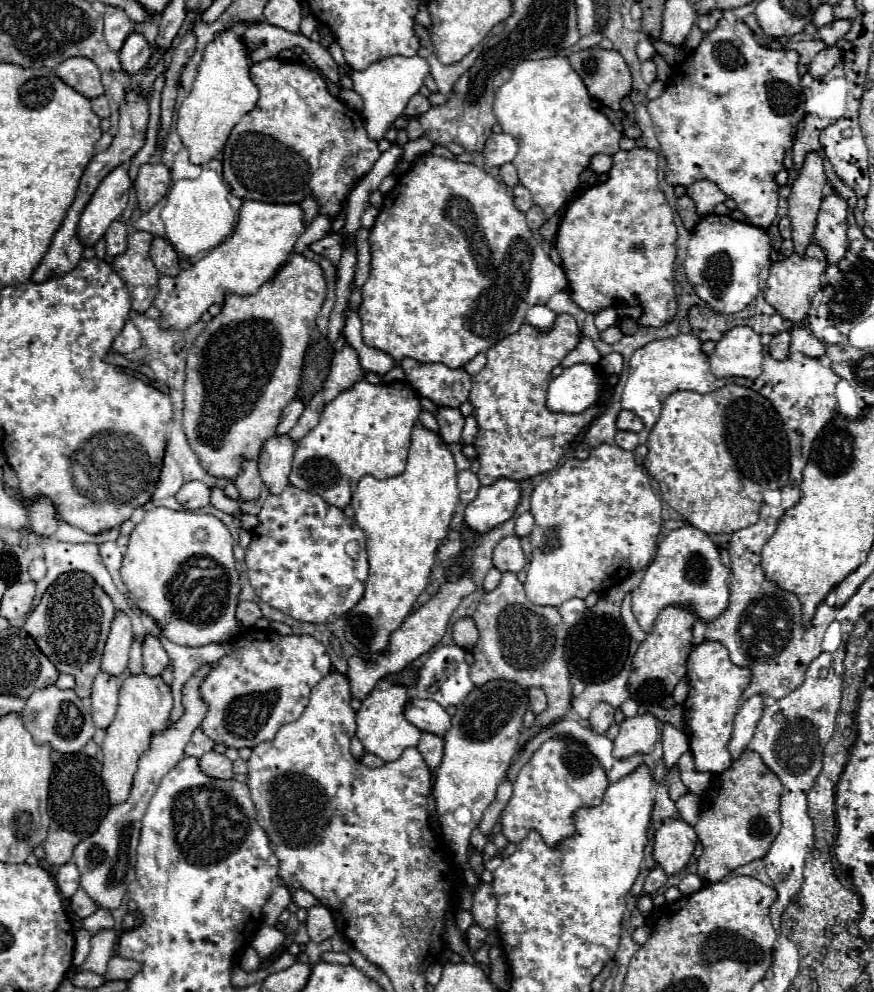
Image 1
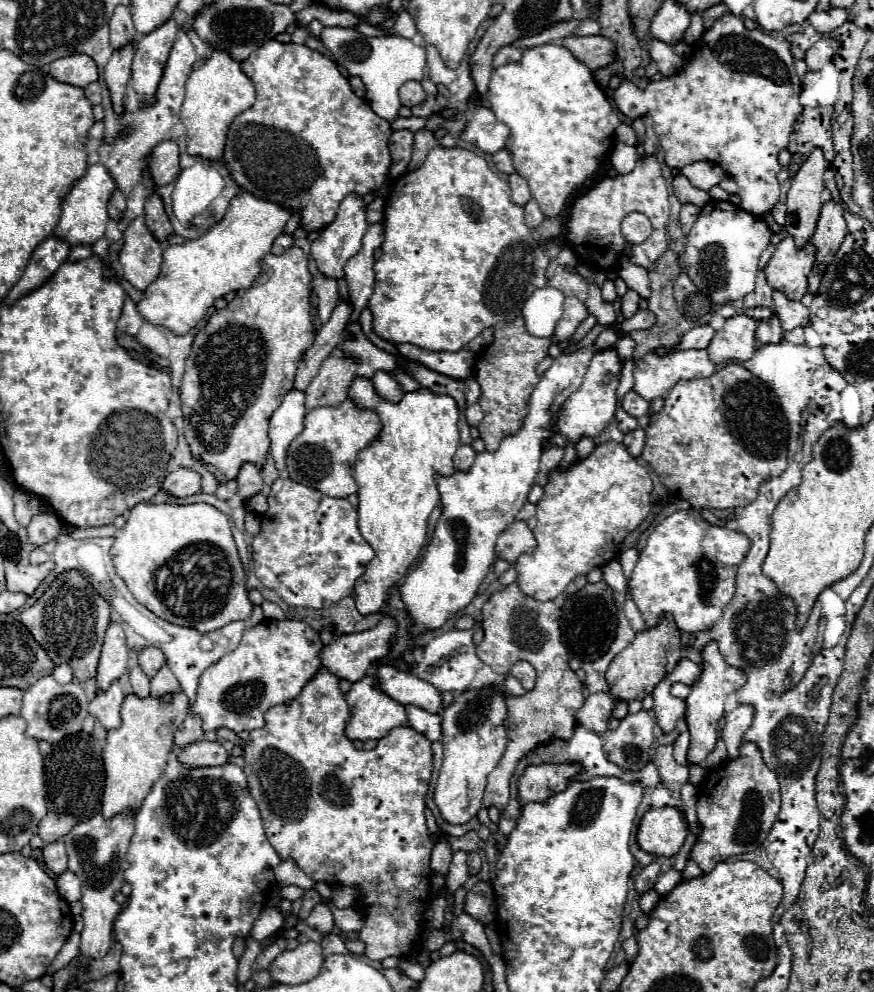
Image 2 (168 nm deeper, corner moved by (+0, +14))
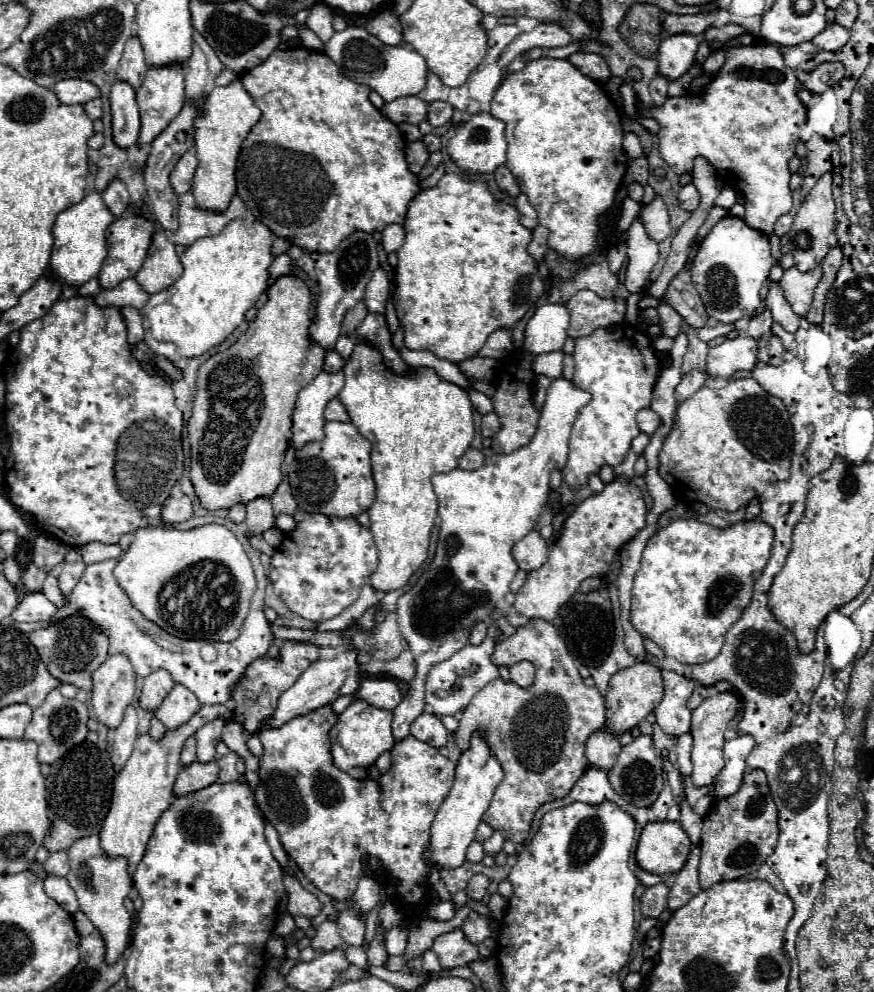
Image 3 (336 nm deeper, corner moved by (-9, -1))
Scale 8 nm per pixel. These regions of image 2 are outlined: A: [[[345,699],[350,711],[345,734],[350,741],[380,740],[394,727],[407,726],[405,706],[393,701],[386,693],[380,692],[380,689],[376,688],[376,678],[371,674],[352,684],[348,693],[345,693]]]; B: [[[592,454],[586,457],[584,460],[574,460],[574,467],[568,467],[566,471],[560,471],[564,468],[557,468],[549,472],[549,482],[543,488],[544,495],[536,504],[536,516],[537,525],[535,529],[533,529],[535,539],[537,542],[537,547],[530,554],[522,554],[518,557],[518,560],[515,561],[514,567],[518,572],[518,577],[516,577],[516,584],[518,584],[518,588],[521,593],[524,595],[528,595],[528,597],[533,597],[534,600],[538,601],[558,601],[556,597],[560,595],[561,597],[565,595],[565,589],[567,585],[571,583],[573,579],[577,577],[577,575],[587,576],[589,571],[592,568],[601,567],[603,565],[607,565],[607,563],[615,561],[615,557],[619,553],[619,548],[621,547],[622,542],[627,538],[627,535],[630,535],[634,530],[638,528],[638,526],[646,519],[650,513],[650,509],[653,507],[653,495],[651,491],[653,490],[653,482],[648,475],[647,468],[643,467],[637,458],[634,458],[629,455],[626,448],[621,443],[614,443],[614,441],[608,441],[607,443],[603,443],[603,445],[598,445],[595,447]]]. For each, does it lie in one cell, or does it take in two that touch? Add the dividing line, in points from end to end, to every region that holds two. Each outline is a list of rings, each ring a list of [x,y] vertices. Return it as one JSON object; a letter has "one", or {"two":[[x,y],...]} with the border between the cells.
{"A":"one","B":"one"}

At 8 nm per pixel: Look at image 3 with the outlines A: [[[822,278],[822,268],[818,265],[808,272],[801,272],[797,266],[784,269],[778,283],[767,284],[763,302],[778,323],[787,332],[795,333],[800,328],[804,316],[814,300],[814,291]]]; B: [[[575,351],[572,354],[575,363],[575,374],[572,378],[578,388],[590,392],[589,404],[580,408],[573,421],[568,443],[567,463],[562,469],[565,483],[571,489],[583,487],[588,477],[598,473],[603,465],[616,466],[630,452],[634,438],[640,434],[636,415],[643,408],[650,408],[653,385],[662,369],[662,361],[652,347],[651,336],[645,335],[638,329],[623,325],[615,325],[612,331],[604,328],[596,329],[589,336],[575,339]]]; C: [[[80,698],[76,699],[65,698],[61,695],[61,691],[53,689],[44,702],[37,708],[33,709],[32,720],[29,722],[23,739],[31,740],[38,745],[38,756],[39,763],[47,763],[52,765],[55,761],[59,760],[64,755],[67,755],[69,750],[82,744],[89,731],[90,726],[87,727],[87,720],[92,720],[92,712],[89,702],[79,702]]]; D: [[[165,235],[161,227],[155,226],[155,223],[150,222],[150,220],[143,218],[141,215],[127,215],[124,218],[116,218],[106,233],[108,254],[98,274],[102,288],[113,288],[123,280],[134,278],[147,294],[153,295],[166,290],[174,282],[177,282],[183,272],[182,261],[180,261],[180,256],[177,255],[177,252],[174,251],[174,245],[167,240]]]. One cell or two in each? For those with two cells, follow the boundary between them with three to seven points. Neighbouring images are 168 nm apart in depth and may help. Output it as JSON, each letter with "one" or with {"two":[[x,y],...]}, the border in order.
{"A":{"two":[[778,282],[784,299],[794,311],[803,317]]},"B":"one","C":"one","D":{"two":[[155,226],[150,237],[146,255],[134,277]]}}

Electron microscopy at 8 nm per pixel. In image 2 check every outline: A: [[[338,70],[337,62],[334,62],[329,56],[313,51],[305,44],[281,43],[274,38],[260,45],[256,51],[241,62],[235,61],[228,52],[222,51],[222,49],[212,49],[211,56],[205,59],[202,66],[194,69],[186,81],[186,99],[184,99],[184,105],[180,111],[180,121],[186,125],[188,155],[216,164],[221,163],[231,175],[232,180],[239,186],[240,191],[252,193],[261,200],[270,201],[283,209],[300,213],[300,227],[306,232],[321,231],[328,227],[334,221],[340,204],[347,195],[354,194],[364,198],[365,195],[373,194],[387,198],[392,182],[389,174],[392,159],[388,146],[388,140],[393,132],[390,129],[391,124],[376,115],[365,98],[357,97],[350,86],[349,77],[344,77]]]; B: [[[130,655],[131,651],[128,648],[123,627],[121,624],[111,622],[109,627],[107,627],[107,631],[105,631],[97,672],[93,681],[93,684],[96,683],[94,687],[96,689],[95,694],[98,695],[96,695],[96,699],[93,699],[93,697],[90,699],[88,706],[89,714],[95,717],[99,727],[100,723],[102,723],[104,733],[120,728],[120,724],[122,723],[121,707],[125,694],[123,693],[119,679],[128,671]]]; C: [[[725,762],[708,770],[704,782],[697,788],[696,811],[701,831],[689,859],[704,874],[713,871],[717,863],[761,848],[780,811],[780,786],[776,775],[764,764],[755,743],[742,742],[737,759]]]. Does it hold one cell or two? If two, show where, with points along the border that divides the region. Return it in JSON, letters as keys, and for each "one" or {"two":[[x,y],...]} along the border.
{"A":{"two":[[240,62],[241,70],[253,85],[255,96],[253,103],[231,122],[221,163]]},"B":{"two":[[118,680],[115,680],[102,691],[100,689],[96,690]]},"C":"one"}

